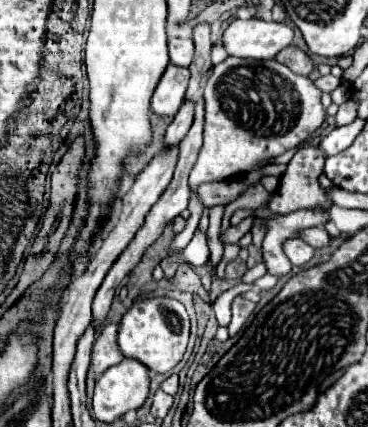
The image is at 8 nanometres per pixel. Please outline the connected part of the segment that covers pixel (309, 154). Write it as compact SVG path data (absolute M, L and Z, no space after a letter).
M317 147L299 149L287 163L283 173L283 185L269 201L269 209L279 215L287 215L297 209L331 207L325 189L319 187L319 175L323 171L325 157Z

